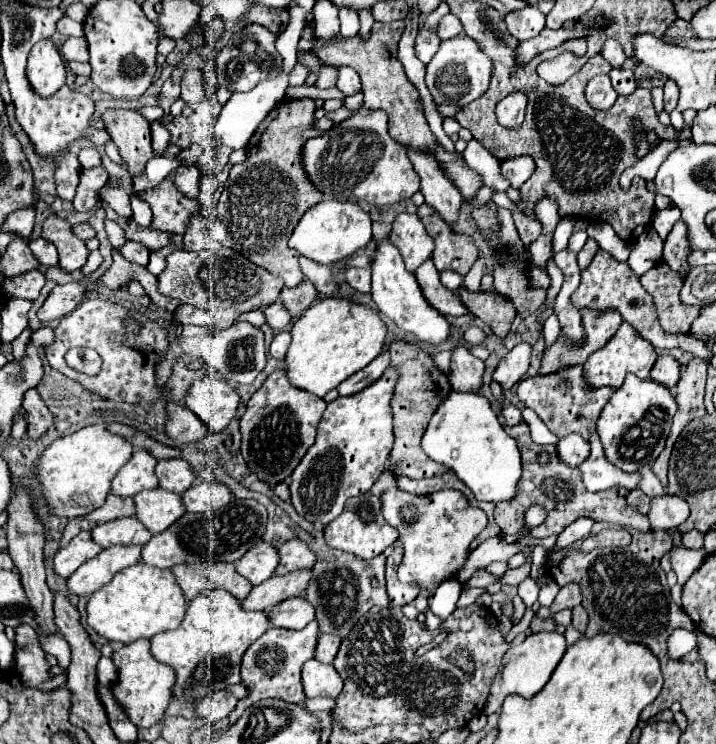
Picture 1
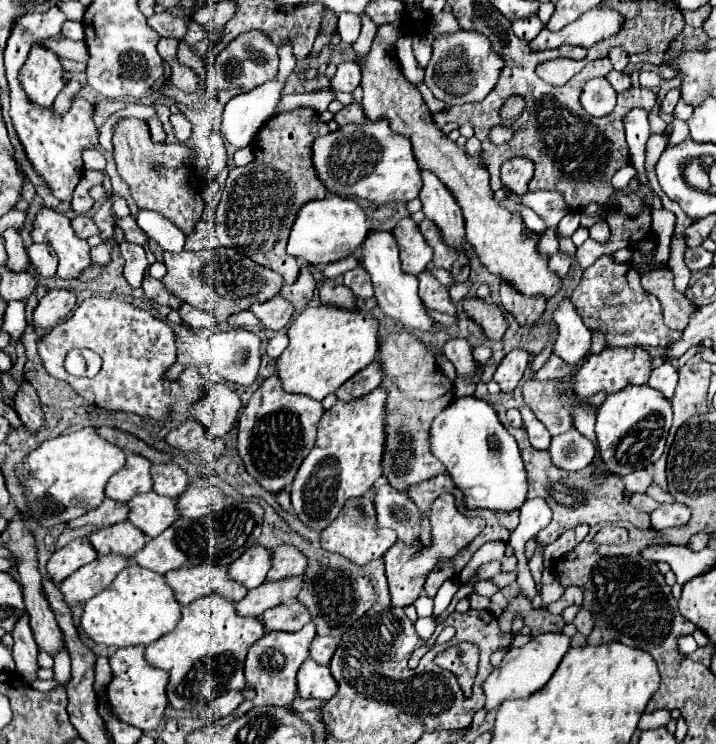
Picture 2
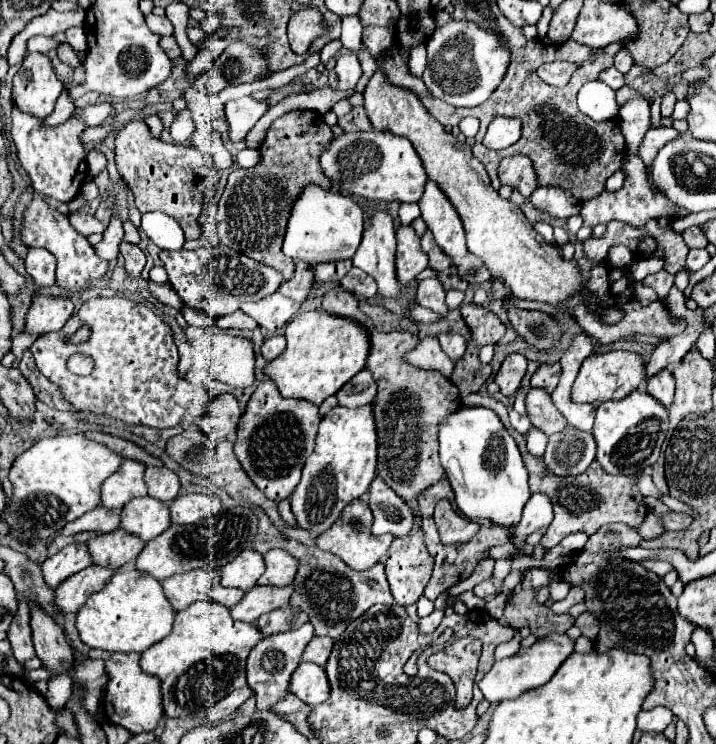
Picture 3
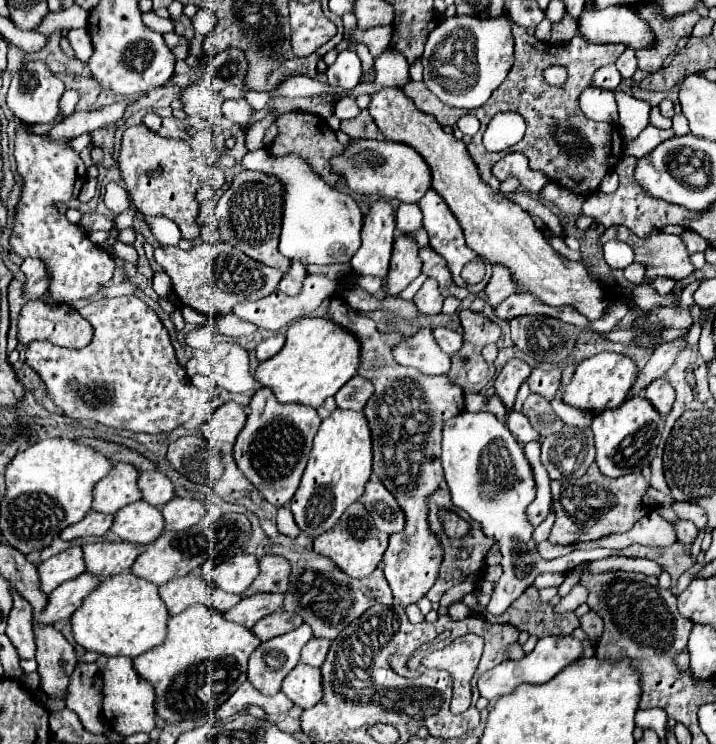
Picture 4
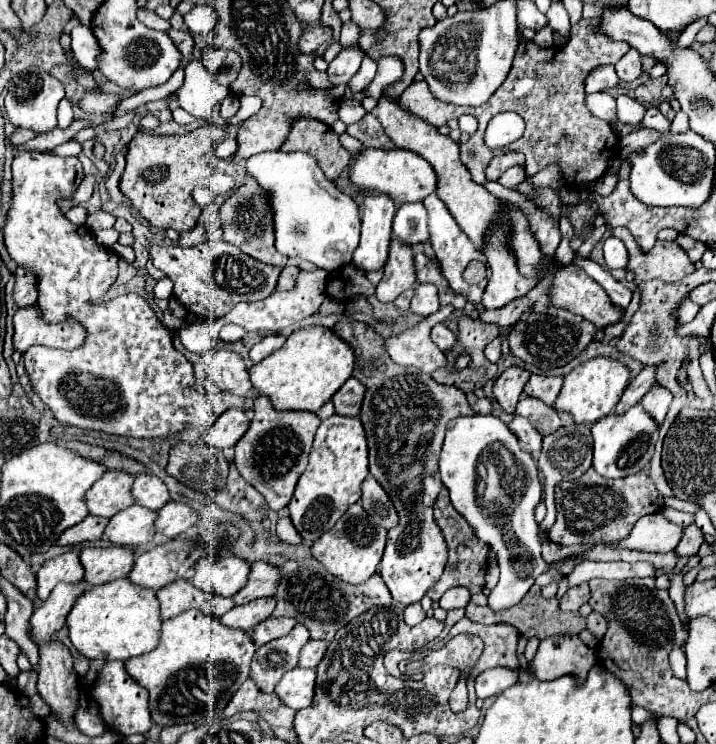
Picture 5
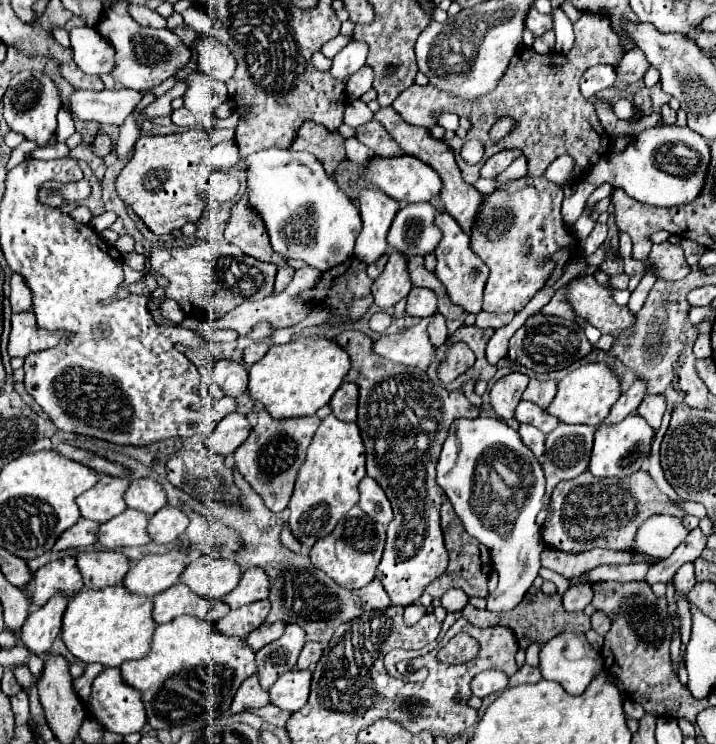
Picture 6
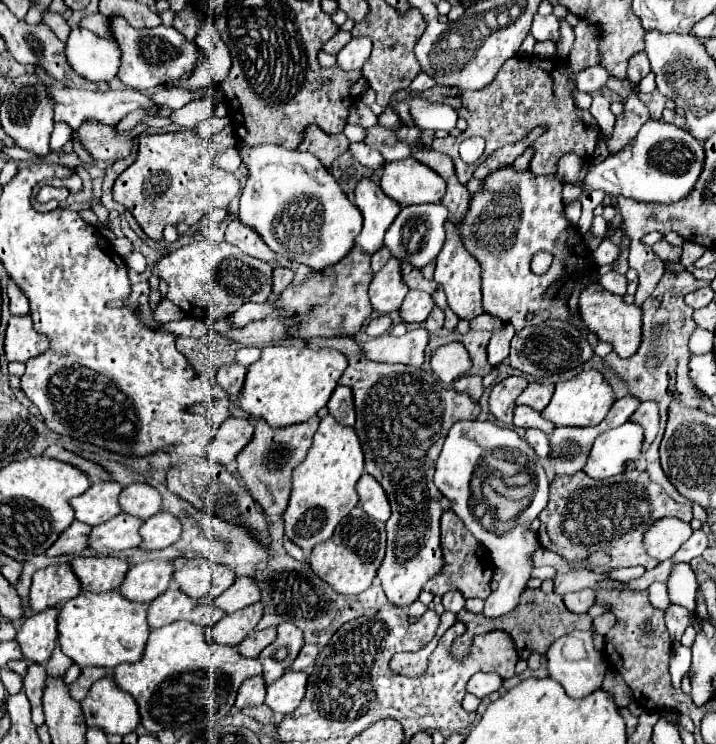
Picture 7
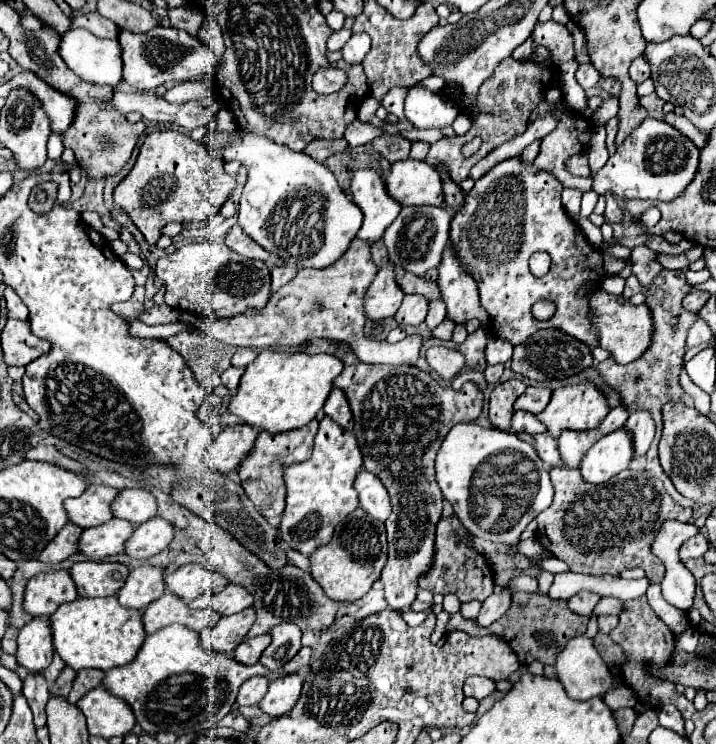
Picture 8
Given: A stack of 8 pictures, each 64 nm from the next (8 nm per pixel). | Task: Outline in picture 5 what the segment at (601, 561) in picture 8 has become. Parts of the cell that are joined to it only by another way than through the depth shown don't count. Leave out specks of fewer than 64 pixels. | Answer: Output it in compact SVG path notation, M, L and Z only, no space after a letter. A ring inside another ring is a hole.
M590 468L586 474L582 474L576 482L560 482L556 486L556 524L552 526L548 538L562 546L572 544L608 544L622 540L622 536L628 536L632 530L632 524L640 516L652 514L662 508L662 496L658 494L652 480L638 472L628 478L608 480L600 474L596 474L594 468Z

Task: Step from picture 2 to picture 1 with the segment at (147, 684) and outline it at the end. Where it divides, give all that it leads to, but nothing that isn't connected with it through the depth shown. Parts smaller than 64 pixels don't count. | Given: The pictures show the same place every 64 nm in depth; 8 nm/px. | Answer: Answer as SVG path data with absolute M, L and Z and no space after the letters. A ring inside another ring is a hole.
M136 640L136 644L126 644L112 654L112 660L118 668L118 680L112 686L116 700L124 706L128 718L142 728L148 728L160 722L164 710L172 700L172 686L176 682L176 674L170 664L156 660L150 652L150 640Z

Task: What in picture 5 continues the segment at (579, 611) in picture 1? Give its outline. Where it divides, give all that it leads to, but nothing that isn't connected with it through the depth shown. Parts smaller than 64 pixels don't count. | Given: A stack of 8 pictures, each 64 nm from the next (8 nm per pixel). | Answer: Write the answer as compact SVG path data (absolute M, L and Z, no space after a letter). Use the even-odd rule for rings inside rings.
M592 612L590 616L586 616L586 630L592 632L592 636L600 640L604 636L604 632L606 632L606 620L604 620L604 616L600 616L598 612Z

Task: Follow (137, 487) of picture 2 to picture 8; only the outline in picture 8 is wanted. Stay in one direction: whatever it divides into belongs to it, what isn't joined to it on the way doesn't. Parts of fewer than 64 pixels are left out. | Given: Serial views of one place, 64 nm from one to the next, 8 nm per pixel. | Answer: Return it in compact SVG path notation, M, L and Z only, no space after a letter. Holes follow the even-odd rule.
M90 484L86 492L78 498L68 498L64 502L68 510L68 520L82 528L92 528L108 522L112 518L112 500L116 498L118 490L112 486Z

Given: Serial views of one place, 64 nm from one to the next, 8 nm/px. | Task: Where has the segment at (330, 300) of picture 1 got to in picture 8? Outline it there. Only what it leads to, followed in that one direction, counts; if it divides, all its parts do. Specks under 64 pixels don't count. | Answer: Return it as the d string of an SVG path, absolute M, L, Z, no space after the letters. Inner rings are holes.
M270 348L260 350L256 362L246 368L240 386L230 400L230 412L240 416L242 422L272 434L302 428L316 418L334 388L334 378L342 370L344 362L334 354L308 354L304 350L276 352Z

